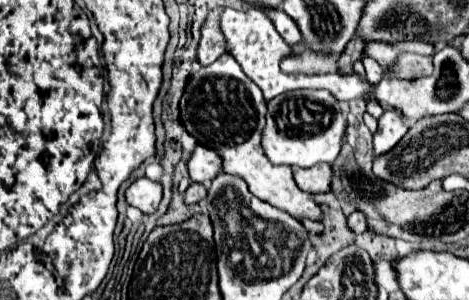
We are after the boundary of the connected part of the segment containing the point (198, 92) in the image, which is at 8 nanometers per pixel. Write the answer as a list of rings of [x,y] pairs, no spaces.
[[[222,54],[214,64],[200,68],[186,82],[180,98],[180,122],[196,138],[198,144],[212,148],[222,158],[222,170],[246,180],[250,192],[260,200],[270,202],[292,214],[294,218],[320,220],[322,210],[310,194],[302,192],[292,176],[290,166],[272,164],[262,152],[262,128],[266,116],[266,102],[260,88],[248,80],[240,64],[230,56]]]

